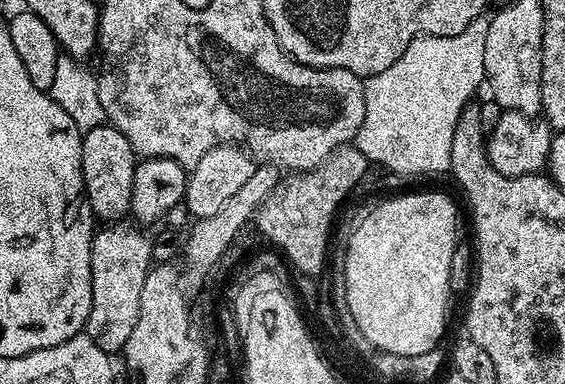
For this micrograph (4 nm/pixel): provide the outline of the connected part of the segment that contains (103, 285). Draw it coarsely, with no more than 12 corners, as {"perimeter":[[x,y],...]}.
{"perimeter":[[109,221],[91,249],[84,334],[111,357],[139,321],[153,239]]}

